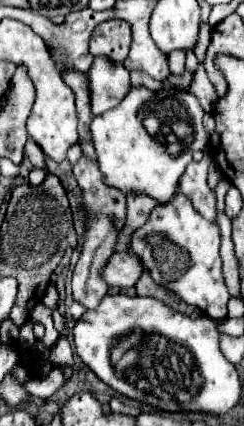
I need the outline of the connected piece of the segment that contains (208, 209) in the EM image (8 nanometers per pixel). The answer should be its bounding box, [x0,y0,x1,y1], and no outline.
[179,151,217,220]

